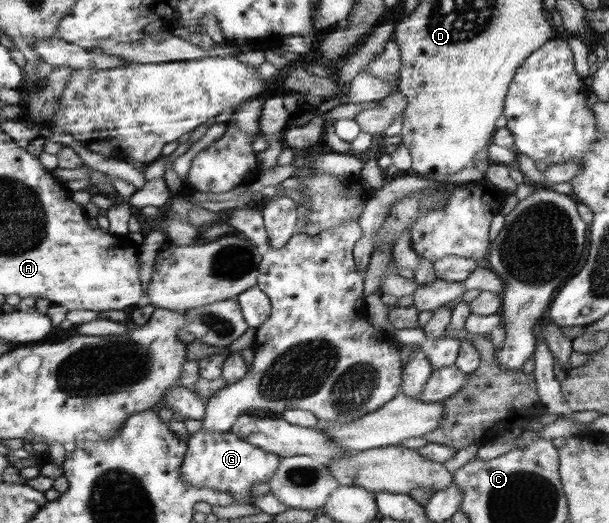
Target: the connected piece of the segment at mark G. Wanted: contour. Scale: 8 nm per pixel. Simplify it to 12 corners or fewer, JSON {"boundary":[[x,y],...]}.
{"boundary":[[231,431],[189,436],[182,481],[248,503],[281,456]]}

